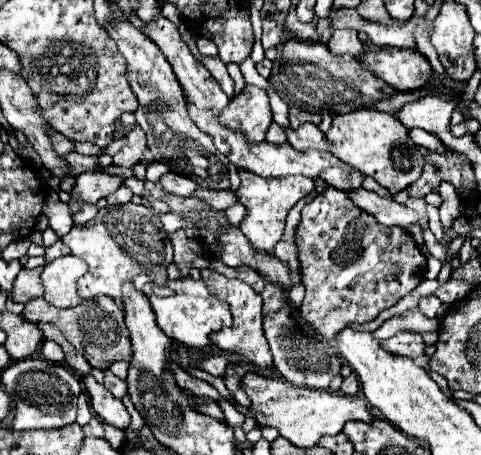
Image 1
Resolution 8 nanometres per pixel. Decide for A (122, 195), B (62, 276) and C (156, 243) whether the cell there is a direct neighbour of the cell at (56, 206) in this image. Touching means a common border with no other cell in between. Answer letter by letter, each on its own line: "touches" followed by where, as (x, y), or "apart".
A: apart
B: apart
C: touches (68, 232)

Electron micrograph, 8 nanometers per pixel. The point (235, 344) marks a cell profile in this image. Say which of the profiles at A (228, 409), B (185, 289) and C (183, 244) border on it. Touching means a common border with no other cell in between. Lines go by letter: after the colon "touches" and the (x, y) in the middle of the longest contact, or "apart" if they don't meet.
A: apart
B: touches (226, 303)
C: touches (214, 269)

